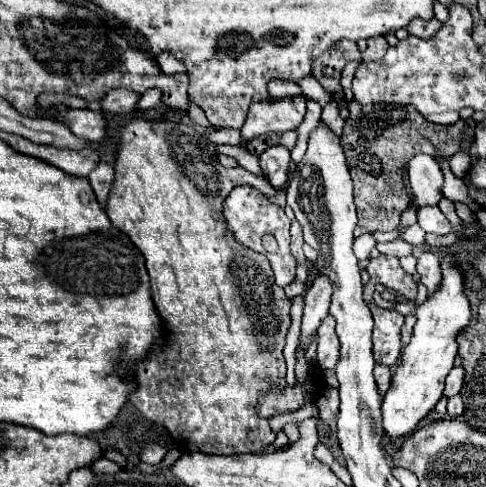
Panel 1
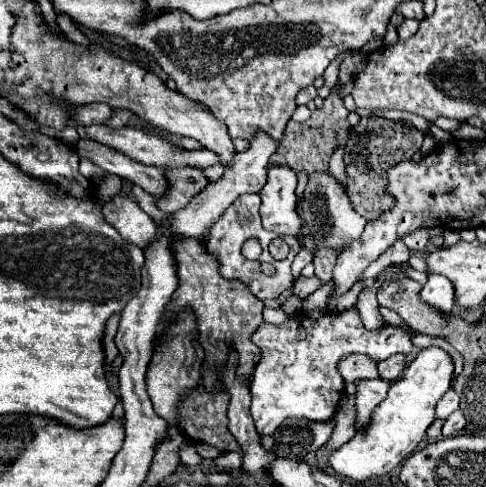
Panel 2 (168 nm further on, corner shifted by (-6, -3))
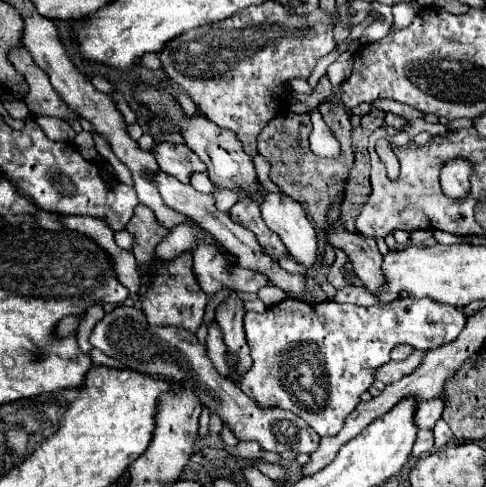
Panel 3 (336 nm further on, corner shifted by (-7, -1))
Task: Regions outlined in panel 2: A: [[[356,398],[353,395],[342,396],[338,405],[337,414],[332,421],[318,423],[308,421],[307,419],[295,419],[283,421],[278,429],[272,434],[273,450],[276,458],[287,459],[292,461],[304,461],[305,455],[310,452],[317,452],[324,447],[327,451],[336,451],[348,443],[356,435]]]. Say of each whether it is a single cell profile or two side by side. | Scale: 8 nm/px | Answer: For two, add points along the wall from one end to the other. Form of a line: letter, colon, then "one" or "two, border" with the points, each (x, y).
A: two, border (334, 420), (332, 430), (324, 446)

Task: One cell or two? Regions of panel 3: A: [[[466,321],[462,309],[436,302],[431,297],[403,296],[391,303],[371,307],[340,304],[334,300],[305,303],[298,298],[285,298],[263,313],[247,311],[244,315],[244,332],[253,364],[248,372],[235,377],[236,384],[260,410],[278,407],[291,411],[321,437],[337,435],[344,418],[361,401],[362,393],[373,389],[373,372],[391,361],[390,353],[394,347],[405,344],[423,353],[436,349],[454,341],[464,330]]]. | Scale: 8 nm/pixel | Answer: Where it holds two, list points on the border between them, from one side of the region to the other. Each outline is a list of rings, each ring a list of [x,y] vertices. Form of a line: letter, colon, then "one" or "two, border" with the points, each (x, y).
A: one

